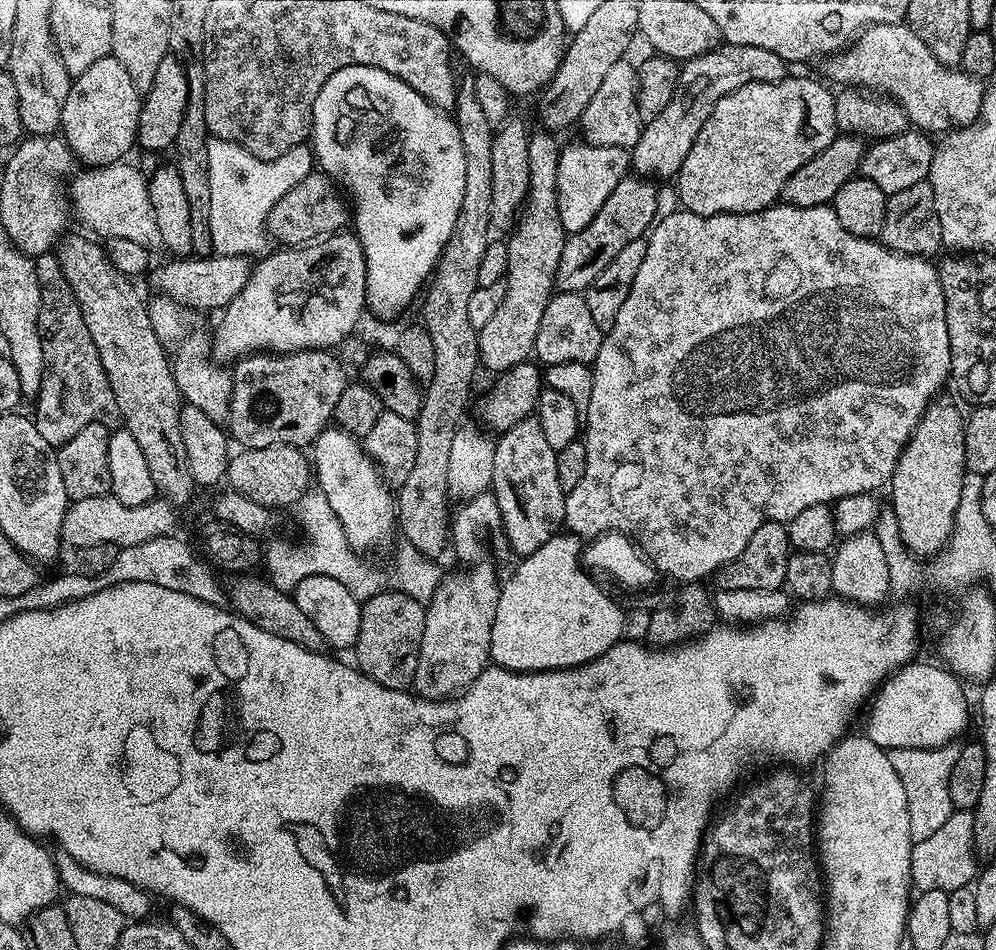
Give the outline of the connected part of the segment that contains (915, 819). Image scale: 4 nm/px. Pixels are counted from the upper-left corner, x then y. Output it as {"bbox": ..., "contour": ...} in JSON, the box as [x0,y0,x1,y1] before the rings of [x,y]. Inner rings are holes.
{"bbox":[889,742,961,843],"contour":[[[953,742],[936,749],[893,748],[889,751],[890,766],[894,767],[906,792],[907,814],[910,817],[910,836],[913,843],[930,838],[952,815],[949,778],[951,767],[958,758],[961,745]]]}

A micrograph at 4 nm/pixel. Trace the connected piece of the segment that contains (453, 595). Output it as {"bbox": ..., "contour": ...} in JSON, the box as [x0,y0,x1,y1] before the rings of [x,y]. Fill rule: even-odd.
{"bbox":[412,562,501,700],"contour":[[[477,562],[465,567],[464,572],[450,571],[440,581],[437,592],[424,609],[424,629],[422,646],[418,654],[418,666],[414,670],[412,688],[415,695],[426,700],[446,700],[469,688],[490,664],[490,630],[494,630],[494,614],[498,614],[501,577],[496,577],[492,564]]]}

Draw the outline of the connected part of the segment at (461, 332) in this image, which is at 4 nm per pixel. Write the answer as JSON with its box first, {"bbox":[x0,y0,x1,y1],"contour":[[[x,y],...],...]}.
{"bbox":[397,75,494,558],"contour":[[[470,75],[459,77],[456,86],[454,119],[462,138],[466,175],[462,203],[451,237],[437,264],[430,288],[422,308],[422,326],[434,343],[434,376],[425,387],[424,400],[414,423],[418,434],[418,451],[409,477],[398,486],[397,525],[403,539],[431,558],[447,549],[450,538],[450,493],[448,476],[450,449],[454,434],[461,427],[462,414],[470,394],[476,368],[479,369],[480,352],[477,350],[478,330],[470,325],[470,297],[479,287],[478,269],[483,251],[492,236],[490,218],[492,133],[494,125],[486,122],[486,113],[478,106],[476,82]]]}

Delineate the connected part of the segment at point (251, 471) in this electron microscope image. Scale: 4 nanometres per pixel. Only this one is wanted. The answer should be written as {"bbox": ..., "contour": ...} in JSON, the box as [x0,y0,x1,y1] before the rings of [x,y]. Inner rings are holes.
{"bbox":[226,444,314,509],"contour":[[[275,444],[261,448],[245,448],[229,459],[226,484],[231,491],[246,494],[250,502],[258,502],[264,508],[291,509],[310,491],[314,480],[314,468],[304,457],[305,449],[294,444]]]}

